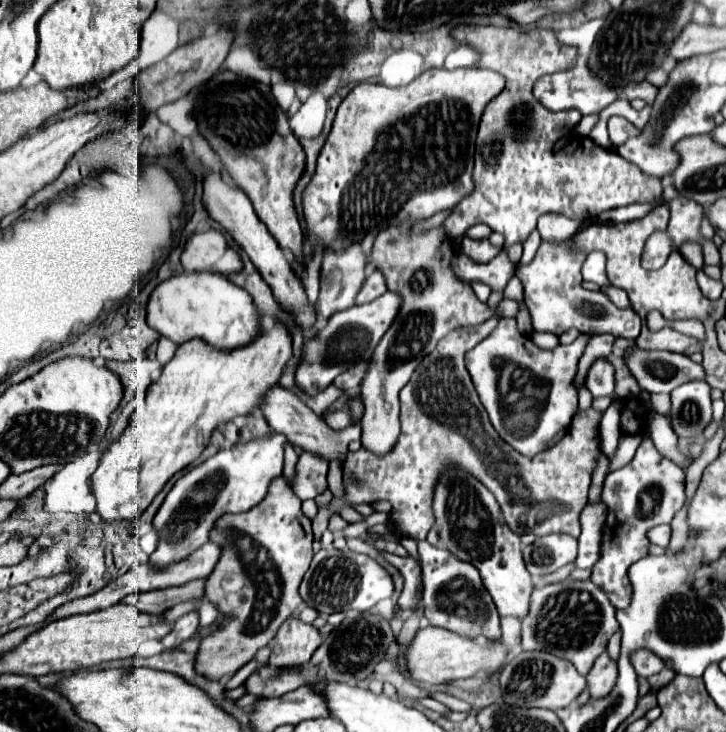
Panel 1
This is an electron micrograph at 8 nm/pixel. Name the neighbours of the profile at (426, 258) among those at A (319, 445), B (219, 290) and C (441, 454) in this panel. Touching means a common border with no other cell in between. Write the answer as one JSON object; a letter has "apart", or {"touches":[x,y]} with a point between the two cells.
{"A":{"touches":[360,431]},"B":"apart","C":{"touches":[403,387]}}

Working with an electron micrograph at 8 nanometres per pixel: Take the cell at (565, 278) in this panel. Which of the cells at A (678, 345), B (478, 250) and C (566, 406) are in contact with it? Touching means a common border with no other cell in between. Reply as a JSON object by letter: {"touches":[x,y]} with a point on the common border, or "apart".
{"A":{"touches":[640,331]},"B":"apart","C":{"touches":[587,331]}}

